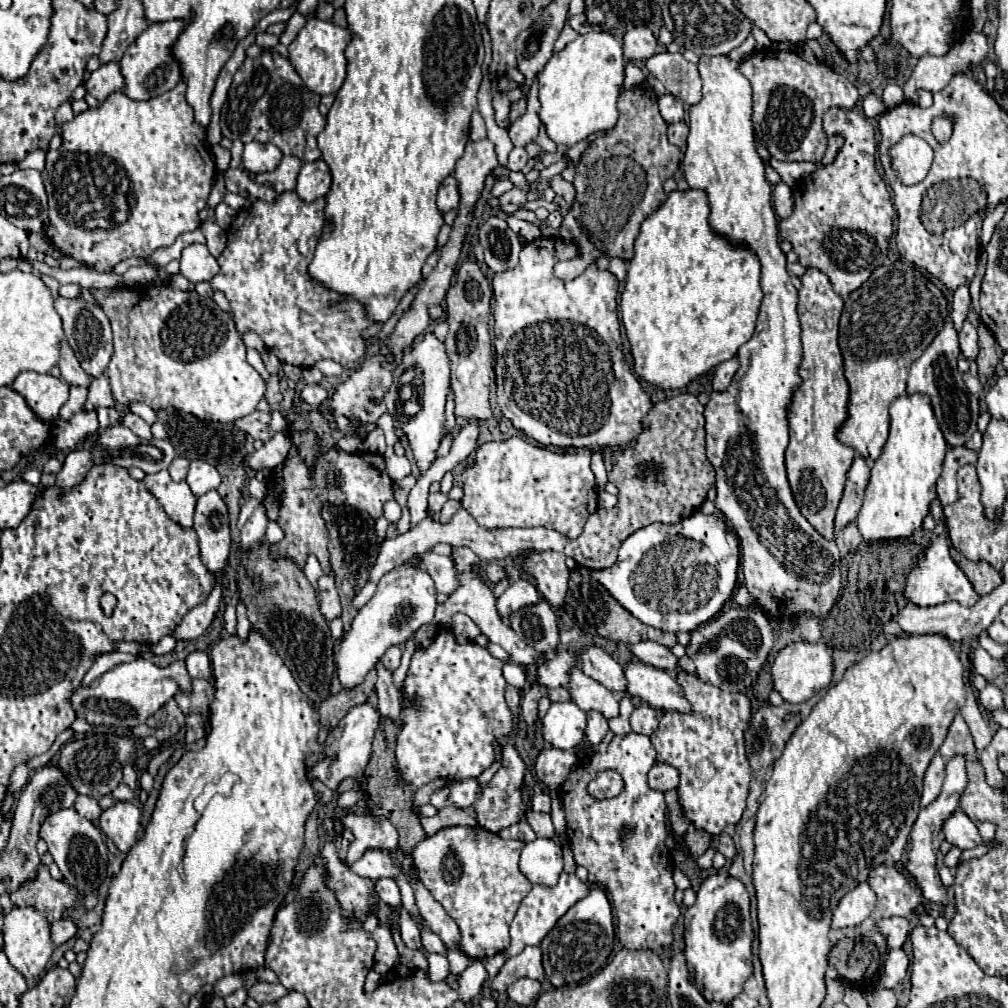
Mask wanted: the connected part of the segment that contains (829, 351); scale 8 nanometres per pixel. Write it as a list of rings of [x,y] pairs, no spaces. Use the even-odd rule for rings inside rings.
[[[808,267],[802,275],[802,289],[798,291],[798,317],[802,325],[802,363],[800,363],[800,377],[802,383],[792,393],[792,403],[788,405],[788,427],[790,427],[790,443],[786,447],[786,475],[794,495],[794,501],[800,513],[808,519],[808,523],[826,539],[834,537],[834,515],[842,497],[842,489],[846,483],[846,473],[854,461],[854,451],[842,445],[836,439],[836,431],[846,421],[848,413],[848,383],[842,371],[842,355],[838,347],[838,319],[842,313],[842,299],[832,291],[830,279],[814,269]],[[812,481],[818,481],[824,493],[812,493]]]

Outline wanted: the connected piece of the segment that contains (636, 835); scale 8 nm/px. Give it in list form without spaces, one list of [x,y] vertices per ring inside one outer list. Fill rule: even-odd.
[[[630,731],[626,735],[614,735],[614,739],[610,741],[608,749],[604,753],[598,753],[598,755],[592,755],[588,759],[584,759],[576,771],[572,771],[572,775],[564,781],[562,785],[562,807],[564,807],[564,813],[566,813],[566,833],[568,833],[568,839],[570,839],[570,847],[574,851],[574,859],[576,859],[576,865],[582,865],[588,869],[588,881],[592,885],[600,885],[602,889],[608,891],[610,895],[610,901],[612,901],[612,907],[614,907],[614,913],[616,913],[616,935],[620,939],[620,943],[628,949],[652,949],[652,951],[668,951],[670,949],[670,943],[672,943],[672,925],[676,923],[678,915],[680,915],[680,907],[676,905],[674,901],[674,891],[676,891],[676,885],[672,881],[672,867],[670,867],[670,859],[668,859],[668,847],[666,847],[666,837],[668,837],[668,825],[666,825],[666,803],[664,803],[664,793],[662,791],[656,791],[656,789],[650,789],[648,783],[646,783],[646,775],[650,771],[650,767],[654,765],[654,757],[656,757],[656,751],[650,743],[650,739],[646,735],[640,735],[636,731]],[[606,769],[614,769],[622,775],[624,779],[624,791],[618,795],[618,797],[612,797],[612,799],[594,799],[590,793],[588,793],[588,783],[600,773],[600,771],[606,771]]]

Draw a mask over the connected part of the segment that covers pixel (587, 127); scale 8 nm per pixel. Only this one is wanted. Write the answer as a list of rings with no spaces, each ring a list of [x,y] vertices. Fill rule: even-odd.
[[[598,31],[578,35],[576,41],[568,43],[546,63],[538,93],[542,103],[540,121],[546,125],[548,137],[556,143],[560,153],[586,139],[590,133],[606,131],[616,125],[616,101],[624,85],[624,67],[626,59],[622,43],[618,43],[610,33]]]

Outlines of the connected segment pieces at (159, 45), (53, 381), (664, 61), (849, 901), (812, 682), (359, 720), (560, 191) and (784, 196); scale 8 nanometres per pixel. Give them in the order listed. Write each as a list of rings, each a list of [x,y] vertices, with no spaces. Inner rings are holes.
[[[174,19],[168,23],[150,23],[148,29],[126,49],[124,57],[120,59],[120,67],[124,75],[124,93],[130,99],[136,99],[136,101],[154,99],[170,91],[172,87],[176,87],[176,83],[182,79],[180,63],[172,59],[172,43],[176,43],[176,35],[184,31],[184,23],[188,23],[188,19]],[[146,79],[148,79],[148,87],[146,87]]]
[[[22,371],[14,379],[12,389],[24,395],[34,413],[46,423],[56,421],[60,407],[68,399],[68,385],[62,379],[52,377],[50,373],[42,375],[36,371]]]
[[[656,53],[646,61],[646,71],[650,71],[668,93],[680,99],[686,105],[694,105],[702,99],[702,79],[698,67],[684,59],[682,53]]]
[[[860,883],[856,889],[852,889],[840,899],[834,911],[832,929],[852,929],[860,925],[864,919],[870,917],[874,907],[876,907],[874,891],[870,889],[868,883]]]
[[[808,641],[792,643],[778,653],[772,665],[774,689],[790,703],[802,703],[810,699],[816,691],[826,689],[832,683],[832,673],[834,673],[834,659],[832,649],[826,643],[808,643]]]
[[[364,703],[364,705],[354,705],[340,721],[338,725],[328,733],[326,741],[324,741],[324,755],[326,759],[320,759],[316,763],[316,767],[312,767],[312,775],[322,781],[326,787],[336,789],[338,783],[346,777],[358,777],[360,773],[364,773],[368,761],[370,761],[370,753],[372,753],[372,737],[374,731],[380,723],[380,713]]]
[[[560,175],[552,177],[550,181],[552,181],[552,189],[556,191],[556,195],[562,195],[562,197],[566,199],[566,203],[568,203],[568,205],[572,205],[572,203],[574,203],[574,197],[576,197],[574,185],[572,185],[572,183],[568,183],[568,181],[564,181]]]
[[[778,183],[774,185],[774,193],[772,193],[772,201],[774,201],[774,211],[780,219],[786,219],[788,215],[792,215],[792,207],[794,207],[794,201],[792,201],[792,191],[786,183]]]

